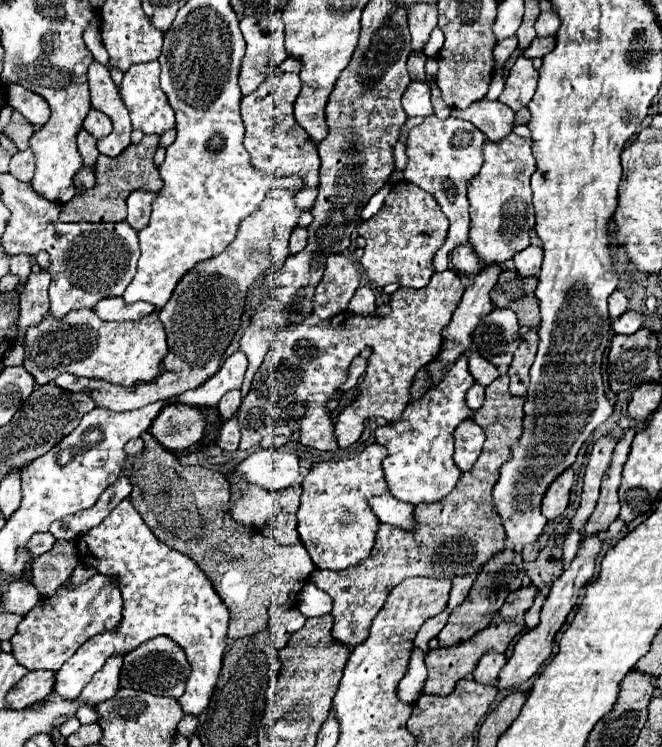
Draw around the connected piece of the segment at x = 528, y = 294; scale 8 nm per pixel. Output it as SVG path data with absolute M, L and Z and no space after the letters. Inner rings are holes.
M503 270L495 288L491 290L491 302L497 308L509 308L517 314L523 328L539 328L539 300L535 298L535 288L539 280L535 276L523 278L515 270Z

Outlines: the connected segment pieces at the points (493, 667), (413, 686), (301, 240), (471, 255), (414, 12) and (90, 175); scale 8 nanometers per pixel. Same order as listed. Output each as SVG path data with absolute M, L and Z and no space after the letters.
M487 652L477 664L477 668L473 672L473 680L483 686L497 686L497 676L499 676L501 668L505 666L505 662L507 660L503 654Z
M413 648L411 658L409 658L409 668L407 668L401 684L397 686L399 700L403 700L407 704L413 704L421 696L421 688L423 688L423 682L427 676L423 658L425 658L425 654L419 648Z
M295 228L295 230L291 232L291 244L289 244L289 252L291 252L291 254L299 252L299 250L305 246L305 242L307 242L307 230L305 230L305 228Z
M465 244L465 246L455 248L455 250L451 252L451 264L453 264L453 268L457 270L457 274L459 274L461 278L465 278L465 280L477 276L477 272L483 270L483 266L481 266L481 262L477 260L471 244Z
M417 4L409 10L409 34L411 50L423 52L431 30L437 26L437 8L427 4Z
M81 168L79 174L75 176L75 186L77 186L77 194L91 188L95 184L95 169Z

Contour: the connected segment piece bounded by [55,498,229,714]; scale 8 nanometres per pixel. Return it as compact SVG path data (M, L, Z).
M129 498L117 504L117 508L113 508L99 526L77 540L77 558L81 564L93 566L101 574L117 574L121 578L119 590L123 594L123 622L115 632L97 634L81 644L81 648L61 666L55 678L55 690L65 700L75 700L91 682L93 674L103 668L109 656L129 652L145 640L165 634L183 648L193 668L179 704L187 714L201 714L219 680L229 624L229 612L207 576L193 560L157 540Z

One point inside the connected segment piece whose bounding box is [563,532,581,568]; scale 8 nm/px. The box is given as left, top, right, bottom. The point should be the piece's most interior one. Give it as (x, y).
(570, 547)

